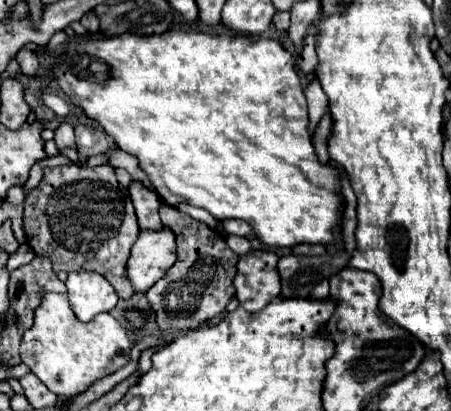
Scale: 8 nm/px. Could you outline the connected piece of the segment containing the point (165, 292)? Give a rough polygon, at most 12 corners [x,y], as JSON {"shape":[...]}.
{"shape":[[167,204],[177,262],[147,300],[169,338],[221,316],[239,256]]}

